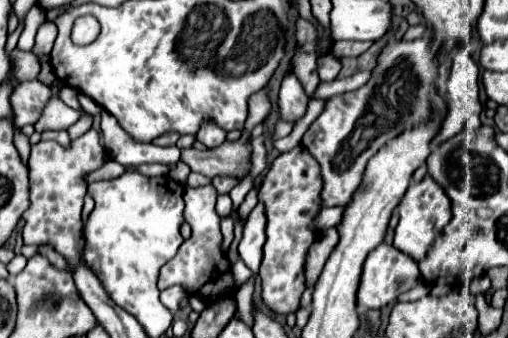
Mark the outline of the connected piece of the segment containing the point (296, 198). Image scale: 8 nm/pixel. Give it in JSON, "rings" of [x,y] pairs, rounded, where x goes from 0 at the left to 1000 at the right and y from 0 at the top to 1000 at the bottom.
{"rings":[[[589,429],[565,453],[553,453],[533,476],[533,494],[518,530],[510,583],[526,612],[526,713],[518,731],[518,778],[510,796],[514,820],[514,885],[545,932],[585,926],[596,849],[596,778],[604,737],[612,731],[620,689],[612,683],[612,648],[636,618],[628,601],[632,518],[628,482]]]}

